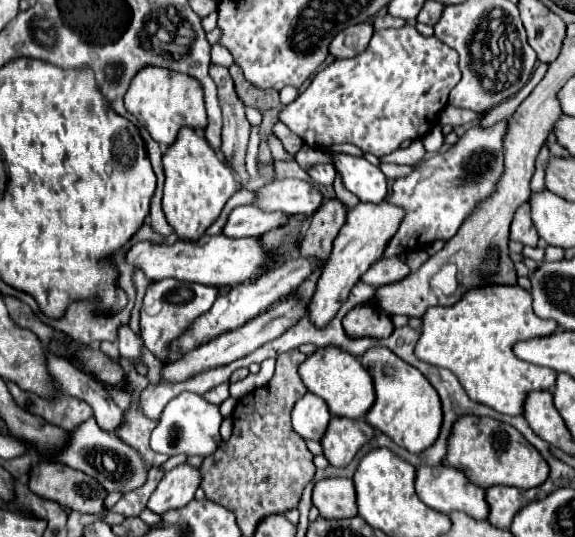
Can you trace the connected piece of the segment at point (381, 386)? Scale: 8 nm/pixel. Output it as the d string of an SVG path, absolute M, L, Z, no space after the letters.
M385 346L367 350L367 354L361 356L361 364L373 376L375 392L377 392L377 400L365 414L365 420L379 432L387 434L397 446L413 454L421 454L425 448L429 448L437 440L441 430L443 412L441 412L441 400L435 388L419 370L399 360Z

